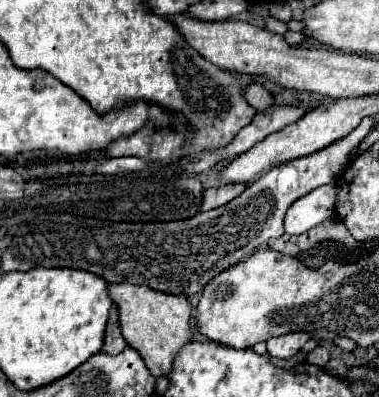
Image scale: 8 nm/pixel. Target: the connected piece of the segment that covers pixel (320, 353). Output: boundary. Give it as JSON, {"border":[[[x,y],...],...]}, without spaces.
{"border":[[[317,346],[315,351],[311,351],[311,353],[307,355],[307,361],[309,361],[309,363],[315,363],[315,365],[319,365],[319,367],[324,367],[329,360],[330,355],[326,348],[322,346]]]}

